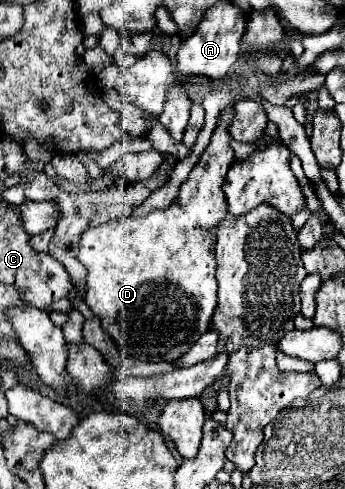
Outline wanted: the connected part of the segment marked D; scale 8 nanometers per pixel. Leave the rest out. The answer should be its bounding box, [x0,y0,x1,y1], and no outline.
[78,96,244,362]

